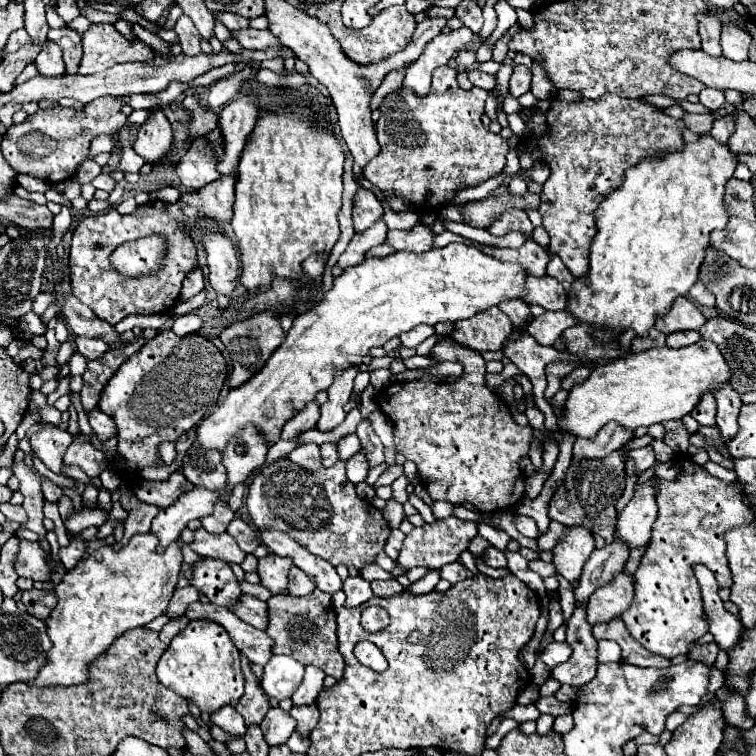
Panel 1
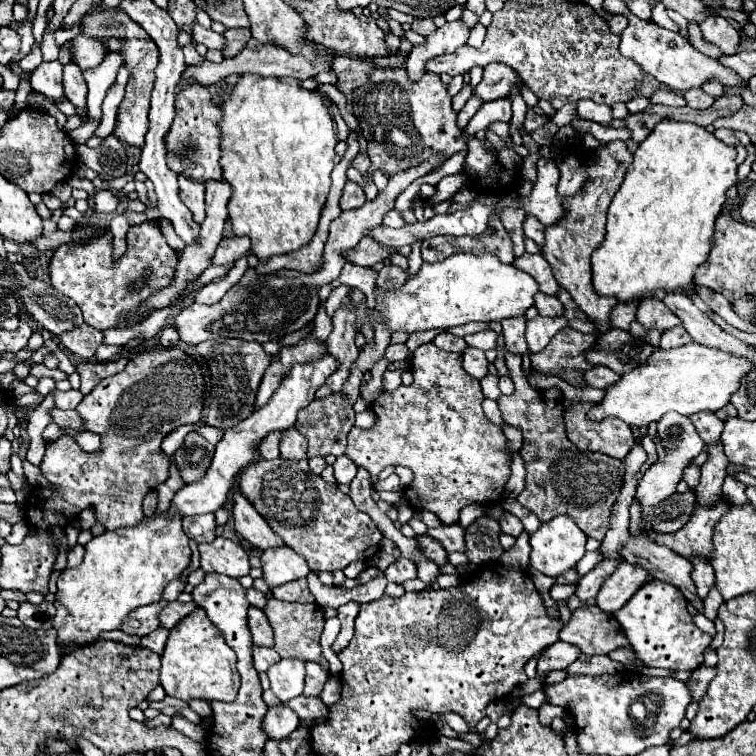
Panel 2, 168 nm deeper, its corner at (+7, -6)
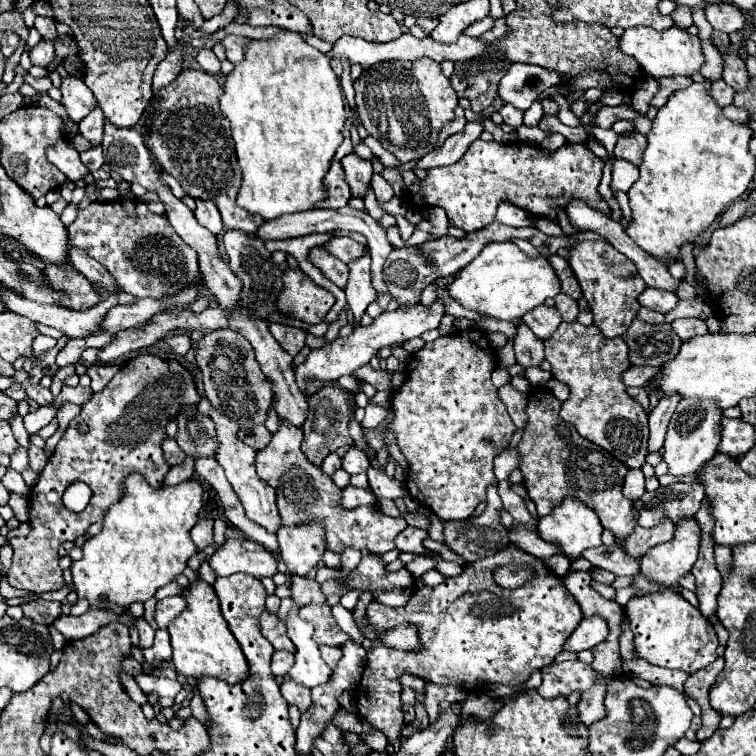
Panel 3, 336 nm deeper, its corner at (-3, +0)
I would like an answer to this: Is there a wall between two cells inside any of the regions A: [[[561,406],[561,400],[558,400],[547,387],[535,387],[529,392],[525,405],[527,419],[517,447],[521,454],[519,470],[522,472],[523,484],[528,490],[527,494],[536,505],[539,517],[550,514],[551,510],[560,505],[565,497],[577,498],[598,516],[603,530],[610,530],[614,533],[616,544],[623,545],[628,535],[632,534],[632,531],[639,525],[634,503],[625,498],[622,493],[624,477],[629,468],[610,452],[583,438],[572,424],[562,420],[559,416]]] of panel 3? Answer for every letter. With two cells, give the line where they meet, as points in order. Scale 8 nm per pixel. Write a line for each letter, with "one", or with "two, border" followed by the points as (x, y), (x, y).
A: one

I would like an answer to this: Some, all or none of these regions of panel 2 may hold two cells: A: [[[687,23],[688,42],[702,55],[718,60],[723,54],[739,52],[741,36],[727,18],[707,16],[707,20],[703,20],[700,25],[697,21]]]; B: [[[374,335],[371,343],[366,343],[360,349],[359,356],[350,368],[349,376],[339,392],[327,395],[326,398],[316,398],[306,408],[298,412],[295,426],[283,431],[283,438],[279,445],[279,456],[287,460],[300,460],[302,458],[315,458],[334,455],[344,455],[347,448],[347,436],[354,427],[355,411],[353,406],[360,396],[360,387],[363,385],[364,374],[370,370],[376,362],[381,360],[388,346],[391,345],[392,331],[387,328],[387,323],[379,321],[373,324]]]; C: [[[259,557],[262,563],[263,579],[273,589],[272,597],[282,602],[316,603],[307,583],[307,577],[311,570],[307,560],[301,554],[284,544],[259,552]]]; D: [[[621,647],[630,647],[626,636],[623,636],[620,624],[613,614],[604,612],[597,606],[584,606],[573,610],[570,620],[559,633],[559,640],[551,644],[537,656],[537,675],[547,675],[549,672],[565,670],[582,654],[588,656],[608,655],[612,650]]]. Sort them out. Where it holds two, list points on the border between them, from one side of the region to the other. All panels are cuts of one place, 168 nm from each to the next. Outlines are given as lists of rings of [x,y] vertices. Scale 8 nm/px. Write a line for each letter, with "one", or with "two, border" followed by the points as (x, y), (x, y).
A: two, border (699, 25), (704, 37), (716, 45), (723, 53)
B: two, border (295, 424), (295, 427), (305, 437), (305, 453), (307, 457)
C: two, border (306, 577), (286, 581), (273, 589)
D: two, border (559, 640), (573, 643), (582, 653)

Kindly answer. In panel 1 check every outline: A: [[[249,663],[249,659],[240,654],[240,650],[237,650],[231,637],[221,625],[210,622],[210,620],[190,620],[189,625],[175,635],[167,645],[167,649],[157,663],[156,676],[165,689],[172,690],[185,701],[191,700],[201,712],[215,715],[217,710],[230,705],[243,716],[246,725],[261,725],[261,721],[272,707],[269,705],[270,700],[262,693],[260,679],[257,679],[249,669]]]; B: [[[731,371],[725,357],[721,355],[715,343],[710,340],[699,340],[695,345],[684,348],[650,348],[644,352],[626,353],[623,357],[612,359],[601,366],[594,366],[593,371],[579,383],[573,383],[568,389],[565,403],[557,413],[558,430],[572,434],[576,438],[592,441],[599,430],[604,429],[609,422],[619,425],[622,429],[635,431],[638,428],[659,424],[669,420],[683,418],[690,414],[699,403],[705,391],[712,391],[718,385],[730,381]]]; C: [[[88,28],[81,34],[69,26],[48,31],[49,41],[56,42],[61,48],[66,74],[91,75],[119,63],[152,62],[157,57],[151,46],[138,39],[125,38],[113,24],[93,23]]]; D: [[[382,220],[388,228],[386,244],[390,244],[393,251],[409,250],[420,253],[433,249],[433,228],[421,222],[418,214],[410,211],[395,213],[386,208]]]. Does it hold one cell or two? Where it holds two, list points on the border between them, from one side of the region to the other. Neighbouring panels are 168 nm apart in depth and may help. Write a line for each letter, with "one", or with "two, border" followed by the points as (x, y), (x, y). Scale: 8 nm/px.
A: two, border (242, 655), (239, 661), (244, 677), (243, 693), (235, 706)
B: one
C: two, border (83, 33), (81, 38), (81, 57), (77, 62), (76, 72)
D: two, border (420, 221), (408, 229), (391, 229), (388, 231)

